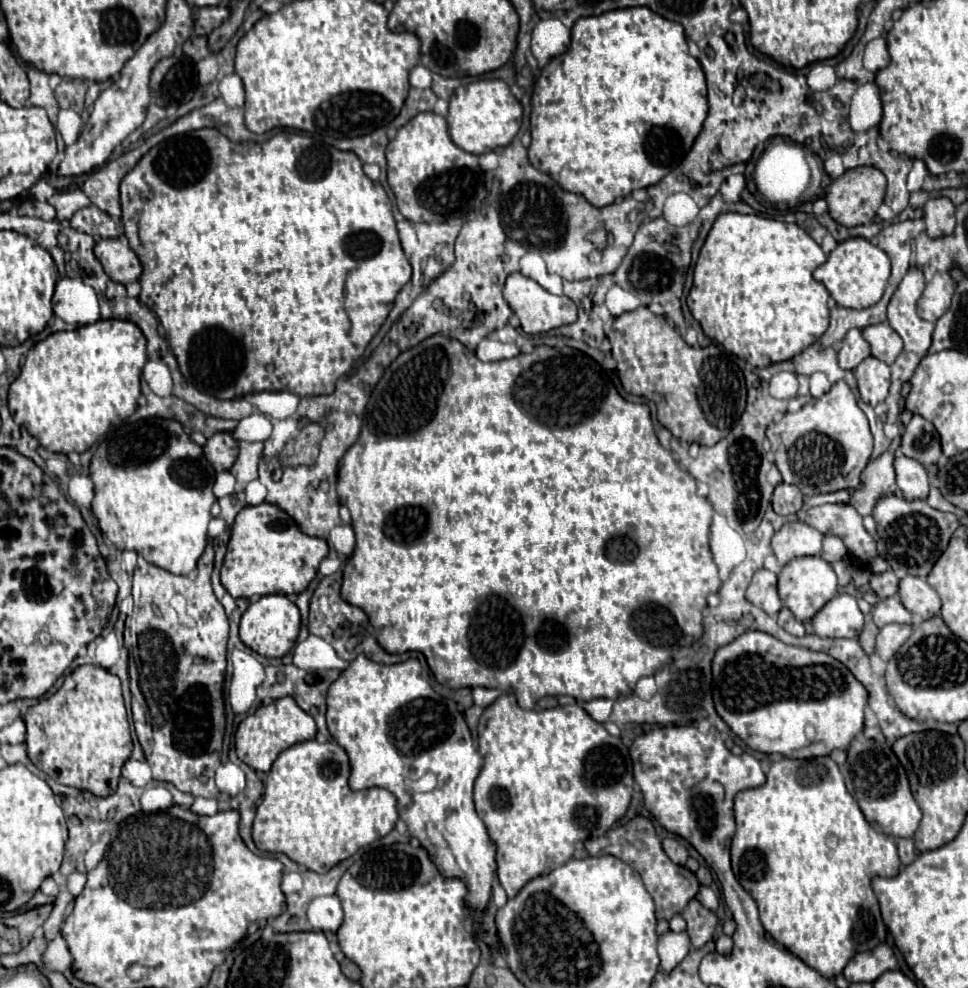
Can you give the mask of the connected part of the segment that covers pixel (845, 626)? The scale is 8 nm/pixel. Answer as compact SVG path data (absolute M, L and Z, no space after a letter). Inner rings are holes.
M838 593L818 611L810 625L814 627L814 633L818 637L840 637L858 641L858 635L864 629L864 615L858 609L854 597Z

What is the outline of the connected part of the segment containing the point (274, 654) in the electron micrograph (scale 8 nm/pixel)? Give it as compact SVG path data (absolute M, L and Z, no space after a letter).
M286 595L258 597L256 601L250 603L240 621L240 639L244 641L244 645L268 659L284 657L296 643L298 633L300 633L300 611Z

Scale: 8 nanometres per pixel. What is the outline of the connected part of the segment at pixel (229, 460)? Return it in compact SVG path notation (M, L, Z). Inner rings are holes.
M216 433L204 447L204 455L216 471L228 471L236 461L236 453L238 441L232 437L232 433Z

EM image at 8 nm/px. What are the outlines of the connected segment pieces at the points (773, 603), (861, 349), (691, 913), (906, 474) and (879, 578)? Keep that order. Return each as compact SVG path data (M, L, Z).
M758 569L746 591L746 599L764 609L770 617L776 617L782 607L782 601L776 591L776 573L768 569Z
M850 329L840 345L838 351L838 363L842 369L854 369L862 359L870 355L870 345L862 337L860 329Z
M692 899L692 901L686 905L686 909L682 911L682 917L684 917L686 923L688 923L686 933L690 935L692 947L698 949L698 947L702 947L704 943L708 943L708 941L712 939L718 919L716 919L716 915L714 915L710 909L702 907L696 899Z
M898 457L894 461L894 467L896 467L896 485L906 501L928 497L930 491L928 473L918 461L912 461L910 457Z
M886 571L886 573L874 573L872 579L870 579L870 587L872 591L880 597L880 599L886 599L886 597L892 597L898 593L898 577L892 573L892 571Z

